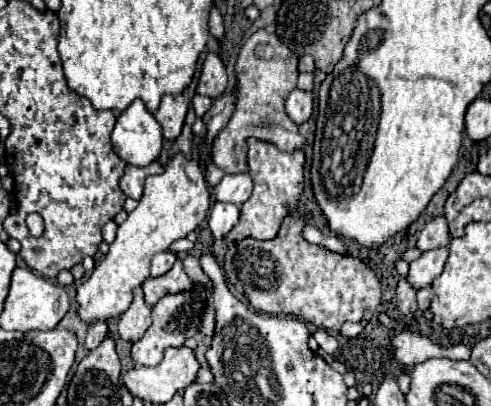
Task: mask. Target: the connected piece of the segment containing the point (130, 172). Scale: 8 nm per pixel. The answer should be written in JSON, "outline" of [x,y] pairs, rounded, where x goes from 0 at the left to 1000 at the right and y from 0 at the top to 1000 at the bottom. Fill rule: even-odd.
{"outline":[[[312,399],[295,414],[279,414],[279,409],[259,409],[255,414],[255,429],[251,438],[242,443],[242,458],[246,468],[271,488],[271,493],[283,493],[287,488],[287,473],[291,473],[291,448],[299,433],[312,433],[312,429],[328,429],[332,414],[324,409],[324,399]]]}

